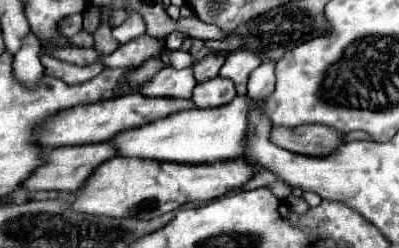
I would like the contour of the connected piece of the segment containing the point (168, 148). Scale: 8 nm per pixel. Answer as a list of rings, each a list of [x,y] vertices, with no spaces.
[[[235,97],[231,105],[219,109],[181,109],[149,125],[117,133],[111,145],[119,157],[141,157],[171,163],[189,165],[211,165],[217,161],[229,161],[243,155],[245,131],[247,131],[247,97]]]

